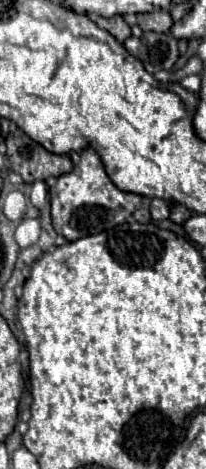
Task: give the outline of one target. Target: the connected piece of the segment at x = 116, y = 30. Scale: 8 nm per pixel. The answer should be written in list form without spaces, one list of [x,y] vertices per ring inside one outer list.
[[[96,16],[94,22],[96,22],[102,30],[110,32],[118,42],[124,42],[124,40],[132,34],[132,32],[130,32],[130,26],[124,22],[122,16],[114,16],[114,18],[100,18],[100,16]]]

